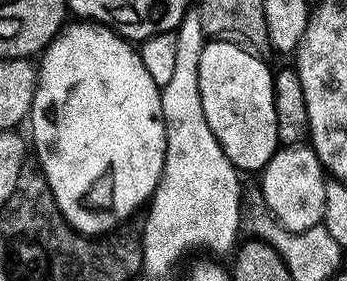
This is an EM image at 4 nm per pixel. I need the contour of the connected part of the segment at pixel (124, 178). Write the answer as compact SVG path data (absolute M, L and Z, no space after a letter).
M73 21L66 26L65 30L58 35L57 40L52 43L47 50L45 50L45 54L40 56L39 59L39 74L40 79L37 85L37 92L35 93L34 103L33 103L33 111L31 114L31 124L33 123L33 139L31 135L31 143L35 148L35 159L37 155L36 162L39 164L39 170L42 175L44 175L47 182L49 182L49 188L51 189L51 193L55 197L55 201L59 205L59 209L63 213L63 217L66 221L68 221L70 227L73 230L77 231L80 235L84 235L86 237L105 237L101 235L109 235L112 236L114 232L113 230L116 227L121 227L125 222L128 221L129 218L132 217L133 214L136 213L137 207L143 206L143 208L152 200L153 196L157 191L157 186L160 184L160 179L164 177L164 161L167 157L167 129L165 128L164 121L164 111L163 111L163 101L161 100L161 92L162 88L157 87L155 85L155 81L151 77L151 73L147 69L147 65L143 65L143 61L141 60L141 52L138 50L134 44L130 43L129 40L122 37L122 35L118 35L117 32L112 31L110 27L102 27L99 23L91 23L88 21Z

